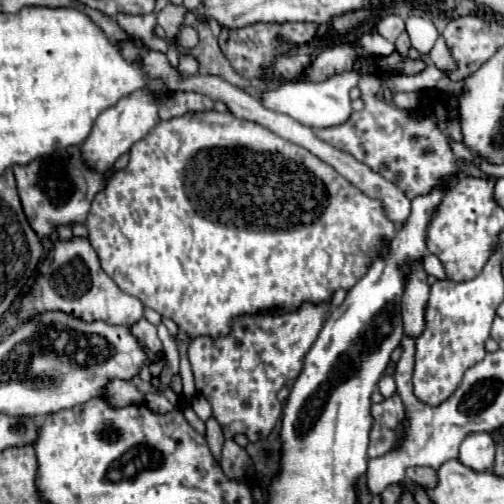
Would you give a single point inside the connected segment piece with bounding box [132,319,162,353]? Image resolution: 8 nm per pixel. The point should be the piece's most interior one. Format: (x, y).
(146, 332)

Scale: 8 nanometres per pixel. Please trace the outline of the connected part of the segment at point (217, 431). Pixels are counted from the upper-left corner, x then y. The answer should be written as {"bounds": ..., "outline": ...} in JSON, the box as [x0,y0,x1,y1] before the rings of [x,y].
{"bounds":[206,417,224,459],"outline":[[[210,417],[210,419],[206,421],[206,439],[208,439],[208,445],[210,445],[212,453],[214,453],[214,457],[220,459],[220,451],[222,451],[224,437],[222,437],[222,427],[220,427],[220,423],[218,423],[214,417]]]}

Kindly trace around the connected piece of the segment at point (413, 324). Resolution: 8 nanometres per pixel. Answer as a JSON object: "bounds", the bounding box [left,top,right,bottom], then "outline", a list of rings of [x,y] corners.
{"bounds":[402,267,430,339],"outline":[[[420,267],[420,271],[412,271],[412,279],[408,279],[408,291],[404,291],[404,299],[402,299],[404,335],[414,339],[422,335],[426,327],[428,295],[430,295],[428,273]]]}

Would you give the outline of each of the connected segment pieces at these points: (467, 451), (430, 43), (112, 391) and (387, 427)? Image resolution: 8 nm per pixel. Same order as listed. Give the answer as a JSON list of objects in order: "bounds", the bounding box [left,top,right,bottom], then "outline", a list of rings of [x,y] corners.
[{"bounds":[460,433,496,471],"outline":[[[470,433],[460,445],[460,461],[474,471],[488,471],[494,465],[496,443],[490,433]]]},{"bounds":[406,15,440,55],"outline":[[[412,15],[406,19],[406,31],[410,35],[412,45],[420,51],[420,55],[428,55],[440,35],[430,19],[418,17],[418,15]]]},{"bounds":[104,379,144,407],"outline":[[[118,379],[116,383],[108,383],[108,391],[104,393],[104,397],[116,407],[126,407],[128,403],[144,401],[144,393],[134,383],[120,383]]]},{"bounds":[368,395,406,457],"outline":[[[392,395],[382,403],[372,403],[370,415],[372,415],[372,429],[370,429],[368,457],[380,457],[398,445],[400,439],[398,427],[400,423],[404,423],[406,413],[400,397]]]}]

